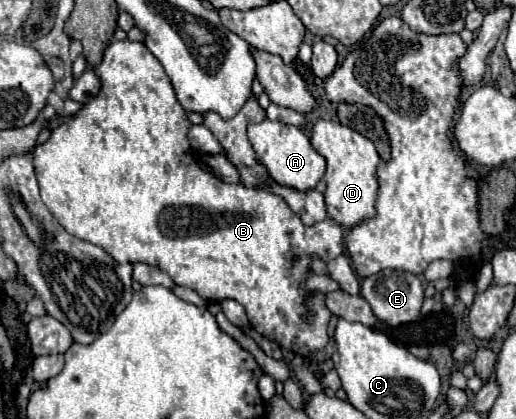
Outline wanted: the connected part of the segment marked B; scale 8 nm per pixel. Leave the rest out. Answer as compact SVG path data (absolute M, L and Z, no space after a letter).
M112 41L106 51L104 51L104 59L100 65L94 67L96 75L102 81L100 93L90 99L82 111L78 111L74 115L74 119L70 119L68 123L62 123L58 129L52 131L50 139L42 145L38 145L34 149L34 169L36 169L36 177L38 177L38 185L40 185L40 197L46 203L46 207L50 209L50 213L58 219L58 223L74 237L82 239L82 241L90 241L94 245L100 245L108 255L112 255L118 263L130 261L142 261L152 265L152 261L156 261L156 265L166 271L172 281L176 285L186 285L194 291L198 291L204 299L208 301L222 301L222 299L234 299L238 301L248 315L248 323L254 331L258 331L262 337L278 343L282 349L288 351L300 351L300 355L308 357L316 351L322 351L328 343L328 321L332 317L330 309L326 307L324 299L326 295L320 291L312 291L308 293L302 283L310 277L310 265L314 259L322 259L322 261L332 261L338 255L344 253L344 233L342 227L332 221L332 219L324 219L320 223L314 223L312 227L306 227L302 223L302 219L286 205L286 201L280 195L268 193L268 191L260 191L260 189L246 189L244 185L230 185L220 181L218 177L214 177L212 173L208 173L206 169L198 167L196 157L190 153L190 143L188 143L188 127L190 121L186 119L186 111L180 107L176 93L172 91L172 83L164 73L164 67L160 67L160 61L148 51L148 47L144 47L144 43L138 41Z

